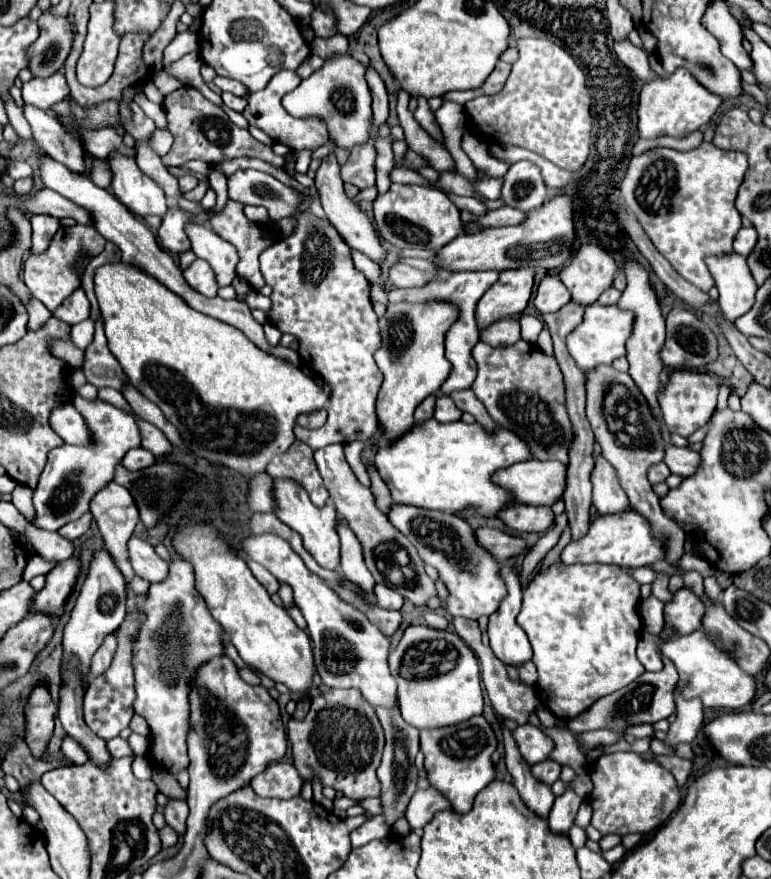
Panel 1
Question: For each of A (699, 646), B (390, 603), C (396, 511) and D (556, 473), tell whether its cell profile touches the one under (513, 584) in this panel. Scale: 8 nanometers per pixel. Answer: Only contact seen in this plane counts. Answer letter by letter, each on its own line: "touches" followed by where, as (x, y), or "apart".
A: apart
B: apart
C: touches (506, 590)
D: apart

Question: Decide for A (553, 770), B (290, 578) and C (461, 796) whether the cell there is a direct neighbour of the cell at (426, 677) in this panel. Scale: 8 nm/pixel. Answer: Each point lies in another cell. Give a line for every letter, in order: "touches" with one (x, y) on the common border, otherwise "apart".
A: apart
B: touches (392, 677)
C: touches (450, 726)

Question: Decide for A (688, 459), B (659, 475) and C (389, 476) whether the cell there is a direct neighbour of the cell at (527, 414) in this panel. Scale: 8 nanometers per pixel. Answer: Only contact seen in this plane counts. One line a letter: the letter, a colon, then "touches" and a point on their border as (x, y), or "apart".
A: apart
B: apart
C: touches (517, 435)

